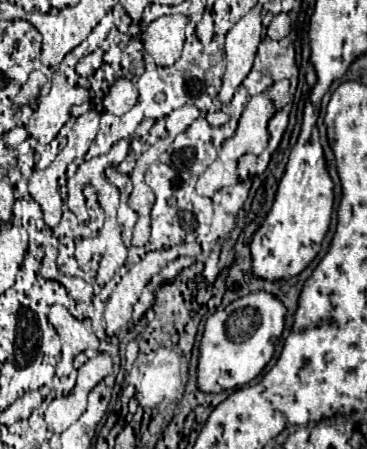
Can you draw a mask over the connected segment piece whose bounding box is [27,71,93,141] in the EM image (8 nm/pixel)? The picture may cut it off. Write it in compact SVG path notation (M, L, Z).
M58 74L52 79L52 88L47 96L41 97L37 108L33 111L30 116L28 123L28 131L30 137L39 141L39 139L50 139L53 140L59 133L60 129L68 121L70 117L70 108L76 104L82 104L83 102L90 102L93 99L91 91L80 86L71 86L62 74Z

